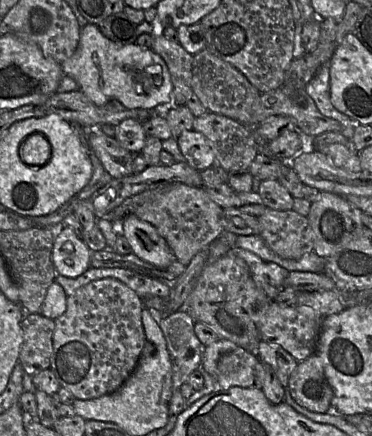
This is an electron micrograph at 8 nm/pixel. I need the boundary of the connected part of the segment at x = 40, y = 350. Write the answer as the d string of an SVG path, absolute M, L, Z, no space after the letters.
M39 313L25 314L22 322L23 341L19 362L25 373L34 376L50 368L55 321Z

